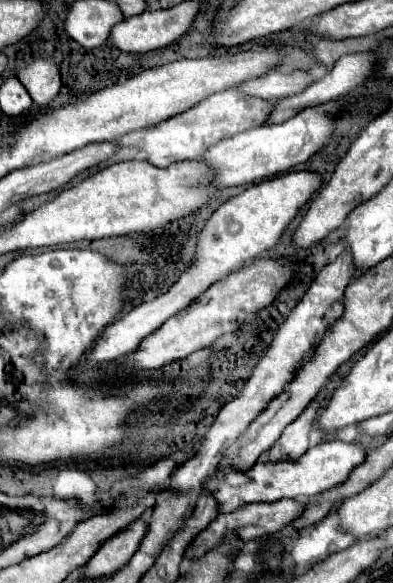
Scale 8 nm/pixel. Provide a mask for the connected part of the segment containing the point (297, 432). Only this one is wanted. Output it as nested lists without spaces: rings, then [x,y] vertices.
[[[314,398],[304,412],[284,428],[282,436],[270,450],[270,460],[286,460],[286,458],[298,458],[308,450],[308,432],[314,426],[314,420],[318,416],[320,400]]]

